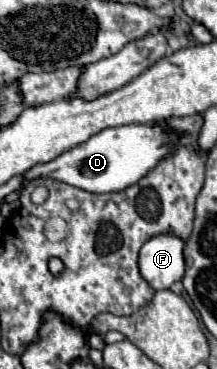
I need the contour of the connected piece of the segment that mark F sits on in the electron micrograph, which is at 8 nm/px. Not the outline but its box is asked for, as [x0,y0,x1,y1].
[139,233,185,289]

